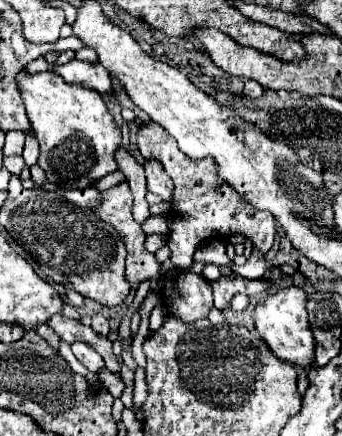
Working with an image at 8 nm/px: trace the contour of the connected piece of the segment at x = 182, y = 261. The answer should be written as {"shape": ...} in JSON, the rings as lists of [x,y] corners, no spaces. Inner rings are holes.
{"shape":[[[154,122],[144,124],[138,130],[138,148],[146,160],[160,162],[174,182],[174,196],[170,202],[168,246],[172,250],[170,260],[176,268],[182,270],[190,268],[194,250],[206,238],[244,234],[262,254],[266,254],[272,248],[276,236],[274,216],[270,216],[270,212],[260,212],[248,202],[242,202],[242,196],[234,192],[234,188],[230,188],[224,180],[218,178],[217,166],[212,160],[196,160],[196,162],[190,160],[178,148],[178,144],[174,144],[174,138]]]}

